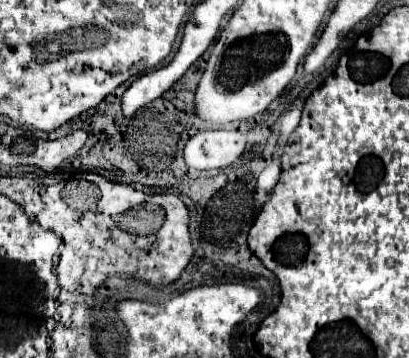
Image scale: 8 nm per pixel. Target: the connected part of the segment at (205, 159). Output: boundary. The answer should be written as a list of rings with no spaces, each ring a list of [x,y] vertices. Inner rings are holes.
[[[206,130],[186,142],[184,162],[194,170],[220,170],[236,162],[246,140],[238,130]]]

